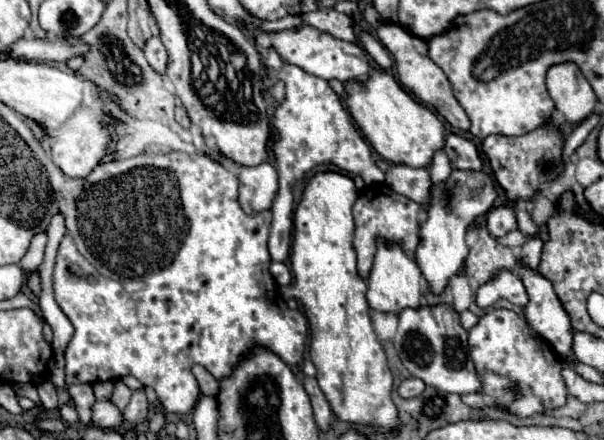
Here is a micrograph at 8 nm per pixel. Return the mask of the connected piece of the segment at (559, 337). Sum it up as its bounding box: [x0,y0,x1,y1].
[516,265,576,363]

